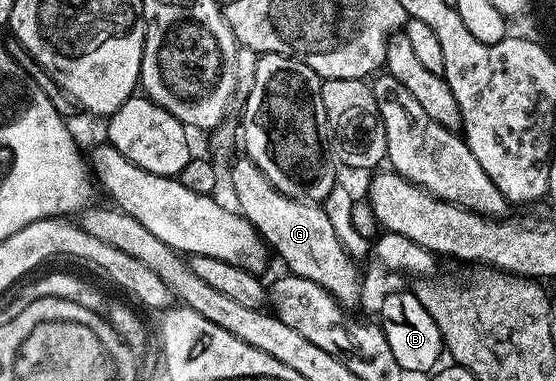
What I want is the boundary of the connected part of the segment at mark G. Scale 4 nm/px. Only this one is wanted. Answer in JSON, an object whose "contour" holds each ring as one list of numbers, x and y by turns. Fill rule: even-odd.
{"contour":[[240,156,232,166,232,194,236,197,235,205,239,213,243,214,245,220,260,233,260,237,275,253,276,250,280,253,281,260,288,265,285,266,287,273,297,274,306,280,314,280,314,284,326,288,330,296,337,298,345,308,353,308,352,306,359,304,360,293,364,290,363,284,360,283,360,270,356,267,355,260,348,255,348,250,344,247,344,242,340,239,331,216,323,210,325,207,321,203,303,202,286,196,266,178,258,168,258,164,254,164,254,160,246,156]]}

